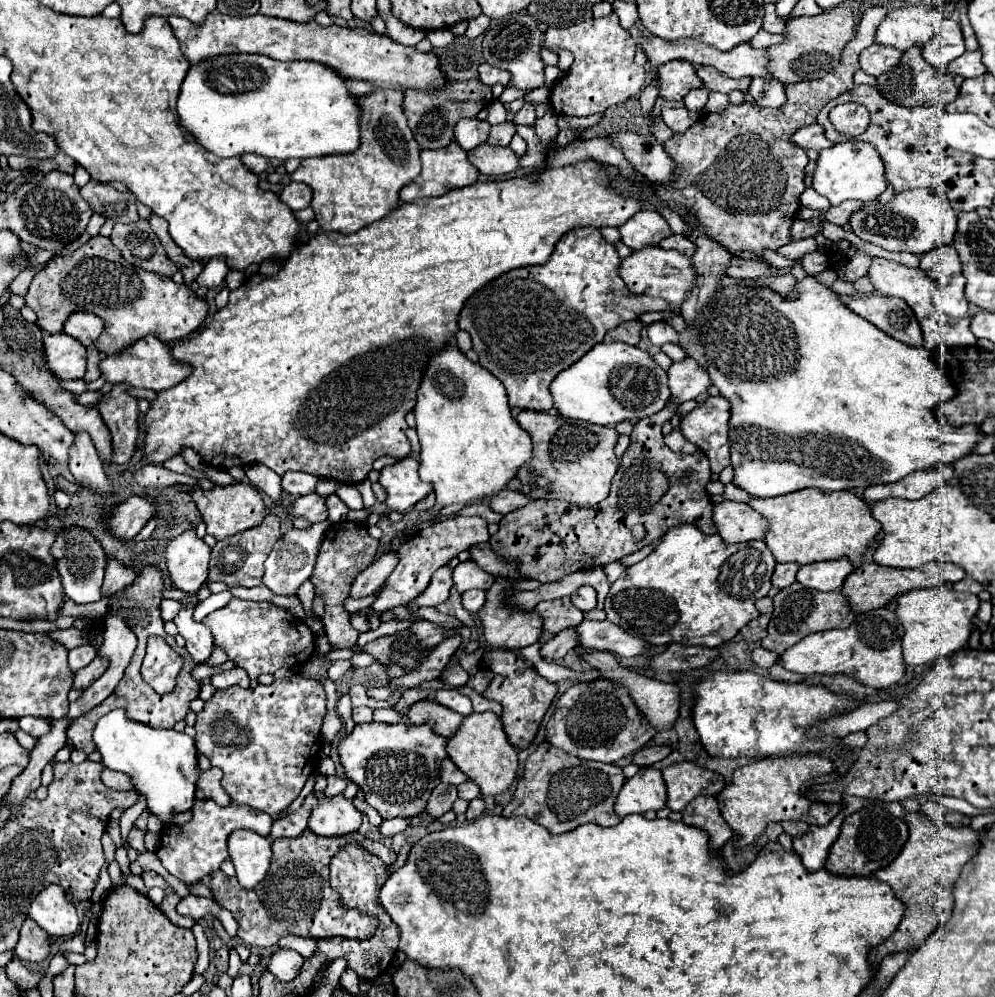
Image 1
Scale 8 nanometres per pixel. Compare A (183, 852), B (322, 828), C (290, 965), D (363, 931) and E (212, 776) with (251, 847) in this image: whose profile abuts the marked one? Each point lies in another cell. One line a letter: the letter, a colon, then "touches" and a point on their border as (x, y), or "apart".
A: touches (244, 829)
B: apart
C: apart
D: touches (266, 874)
E: apart

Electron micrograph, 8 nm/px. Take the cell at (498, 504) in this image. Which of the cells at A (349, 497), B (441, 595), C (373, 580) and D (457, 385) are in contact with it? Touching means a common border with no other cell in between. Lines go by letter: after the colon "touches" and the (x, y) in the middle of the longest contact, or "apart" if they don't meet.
A: apart
B: apart
C: apart
D: touches (496, 493)

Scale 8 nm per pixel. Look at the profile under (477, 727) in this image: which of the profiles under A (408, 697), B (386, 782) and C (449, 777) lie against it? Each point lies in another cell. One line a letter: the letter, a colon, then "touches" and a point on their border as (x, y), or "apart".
A: apart
B: touches (445, 748)
C: touches (458, 767)

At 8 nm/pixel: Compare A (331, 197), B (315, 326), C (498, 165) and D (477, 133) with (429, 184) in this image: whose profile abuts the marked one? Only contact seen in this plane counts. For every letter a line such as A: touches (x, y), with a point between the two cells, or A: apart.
A: touches (413, 179)
B: touches (439, 195)
C: touches (472, 163)
D: touches (460, 145)

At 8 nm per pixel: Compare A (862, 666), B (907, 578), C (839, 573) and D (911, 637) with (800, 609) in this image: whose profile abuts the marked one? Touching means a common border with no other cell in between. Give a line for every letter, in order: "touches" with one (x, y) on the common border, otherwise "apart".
A: touches (819, 631)
B: touches (848, 601)
C: touches (816, 589)
D: apart

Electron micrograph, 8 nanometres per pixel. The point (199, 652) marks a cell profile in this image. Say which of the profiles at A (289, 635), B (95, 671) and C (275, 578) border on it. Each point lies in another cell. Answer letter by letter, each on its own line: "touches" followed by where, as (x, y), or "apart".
A: touches (210, 631)
B: apart
C: apart

